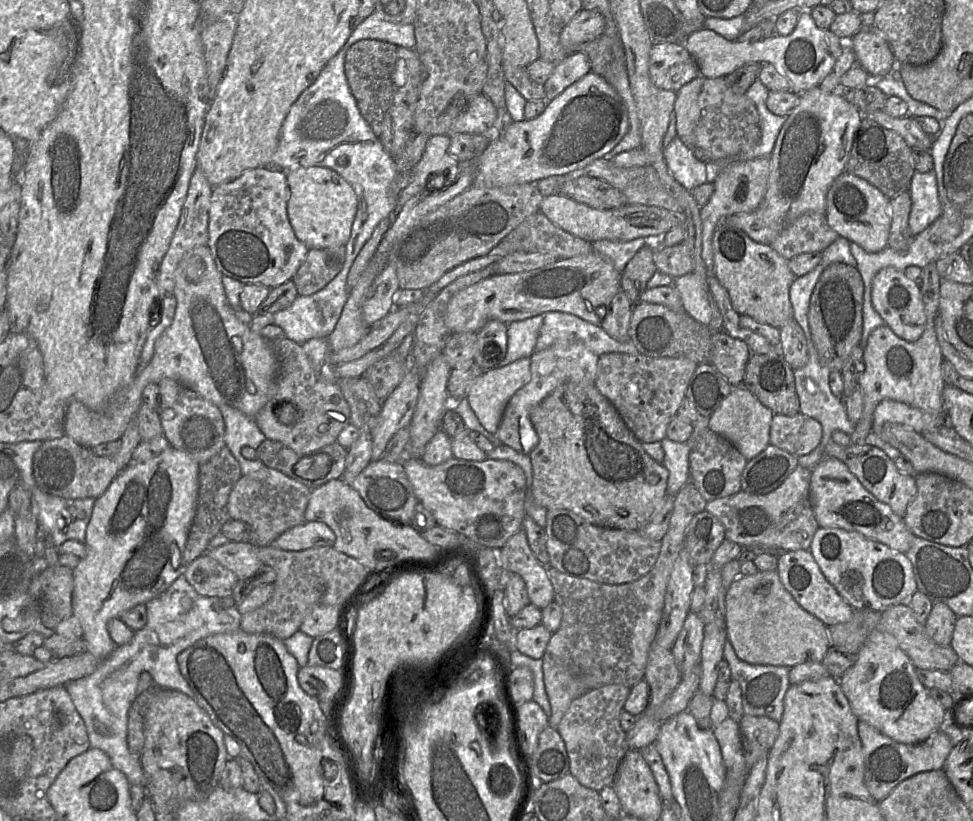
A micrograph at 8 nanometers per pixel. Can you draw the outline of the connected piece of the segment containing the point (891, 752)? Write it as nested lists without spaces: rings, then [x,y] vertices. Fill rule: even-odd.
[[[858,720],[858,736],[864,755],[864,780],[872,797],[880,802],[902,781],[918,773],[941,770],[953,745],[950,738],[938,731],[917,744],[903,744],[884,735],[865,721]]]

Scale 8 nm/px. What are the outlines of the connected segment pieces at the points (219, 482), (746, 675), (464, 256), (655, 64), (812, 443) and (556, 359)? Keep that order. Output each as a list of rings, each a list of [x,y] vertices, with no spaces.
[[[224,446],[208,461],[200,464],[198,505],[183,553],[185,566],[205,554],[209,549],[209,542],[220,533],[224,524],[232,520],[228,512],[228,499],[233,487],[241,476],[239,462],[227,446]]]
[[[729,640],[724,645],[724,659],[728,662],[732,680],[736,680],[742,691],[742,704],[745,715],[766,716],[780,722],[784,712],[784,698],[791,686],[788,667],[753,665],[738,658]]]
[[[533,183],[484,188],[472,185],[435,211],[422,218],[392,248],[388,264],[396,268],[401,290],[427,290],[445,273],[471,259],[490,252],[528,216],[539,212],[543,195]]]
[[[661,43],[652,47],[649,74],[656,87],[678,92],[698,77],[700,71],[683,43]]]
[[[801,412],[793,416],[774,414],[770,444],[800,457],[813,452],[821,443],[821,423]]]
[[[561,341],[547,349],[534,352],[531,359],[529,381],[510,398],[494,434],[501,444],[521,454],[529,455],[538,444],[538,436],[530,421],[531,409],[568,381],[595,384],[598,358],[580,341]]]

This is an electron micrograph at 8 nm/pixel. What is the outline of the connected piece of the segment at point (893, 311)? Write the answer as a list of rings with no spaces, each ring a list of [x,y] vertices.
[[[886,267],[873,278],[871,297],[874,309],[894,334],[907,342],[919,340],[926,325],[926,314],[920,285],[907,278],[904,272],[893,267]]]

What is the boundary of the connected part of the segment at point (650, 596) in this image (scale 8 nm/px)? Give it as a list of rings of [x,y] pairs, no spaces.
[[[692,481],[681,488],[675,498],[669,529],[662,539],[659,557],[652,569],[636,581],[604,584],[570,576],[547,567],[554,591],[554,601],[562,610],[561,625],[552,634],[542,657],[544,684],[551,706],[548,726],[557,729],[571,702],[591,689],[610,684],[620,684],[631,689],[644,679],[649,650],[662,618],[670,575],[680,551],[685,547],[686,530],[692,519],[706,510],[707,503]]]

